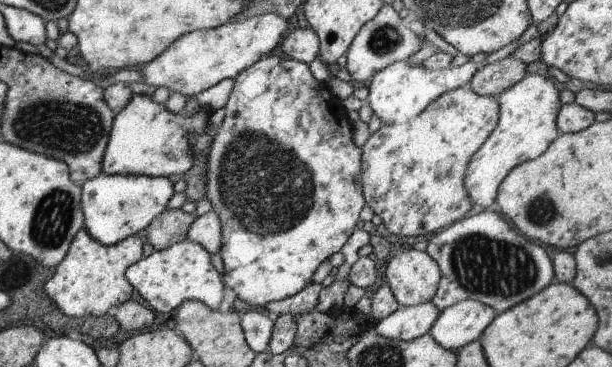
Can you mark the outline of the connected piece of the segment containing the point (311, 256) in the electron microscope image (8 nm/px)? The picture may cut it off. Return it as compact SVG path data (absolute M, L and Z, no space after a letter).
M266 55L259 58L252 66L241 70L234 77L233 87L224 107L225 114L222 125L213 136L208 148L207 181L204 183L203 193L205 198L210 201L212 211L218 215L221 222L219 254L226 271L226 274L221 276L223 286L230 287L240 300L254 306L264 307L272 300L282 300L282 298L294 296L296 292L300 292L304 286L312 282L314 270L324 260L328 260L334 252L339 252L340 248L346 244L352 231L355 230L354 226L359 218L359 212L365 205L360 183L355 179L356 175L360 173L361 150L352 143L352 122L348 119L341 101L329 90L326 84L319 83L312 77L307 64L294 59Z

